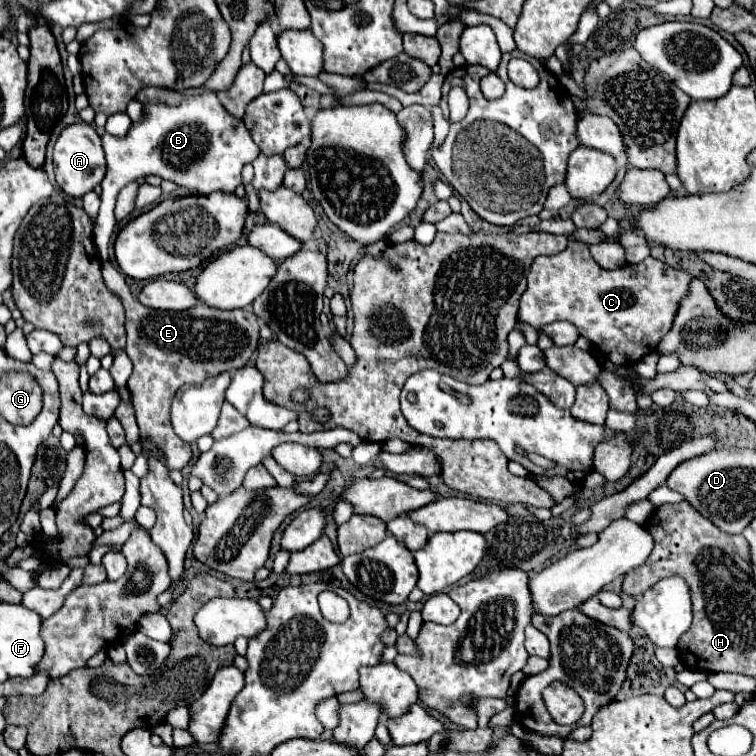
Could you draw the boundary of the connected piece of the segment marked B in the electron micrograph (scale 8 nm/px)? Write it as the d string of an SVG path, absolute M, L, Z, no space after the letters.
M214 91L184 95L178 105L168 105L158 99L146 101L142 119L132 123L124 137L104 133L102 147L106 151L108 169L102 181L102 205L94 227L94 243L102 263L109 260L108 248L114 219L112 211L116 205L116 195L124 185L148 175L158 175L162 179L174 181L180 187L194 189L200 195L212 191L232 193L242 183L242 167L258 157L258 147L250 139L244 121L230 115Z

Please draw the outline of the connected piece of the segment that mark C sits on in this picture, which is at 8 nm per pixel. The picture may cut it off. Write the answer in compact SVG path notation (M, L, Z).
M570 239L562 253L534 259L518 317L534 329L552 321L568 321L612 363L630 367L654 351L670 331L674 311L682 295L686 295L690 279L686 271L672 269L654 257L612 271L602 269L584 243Z

